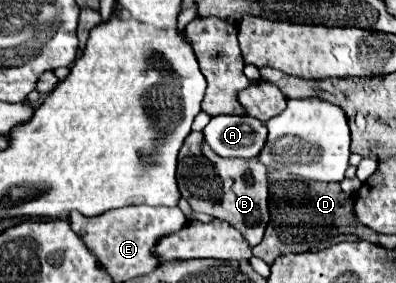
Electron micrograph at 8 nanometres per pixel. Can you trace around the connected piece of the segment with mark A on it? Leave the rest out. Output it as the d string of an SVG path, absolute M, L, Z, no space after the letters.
M216 115L204 127L206 143L222 157L258 157L266 135L266 127L248 115Z

